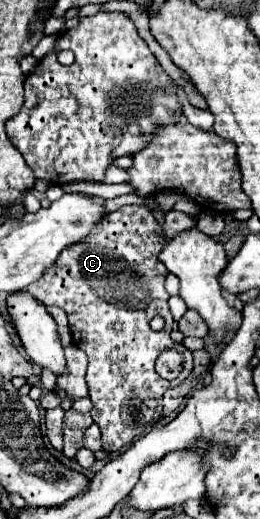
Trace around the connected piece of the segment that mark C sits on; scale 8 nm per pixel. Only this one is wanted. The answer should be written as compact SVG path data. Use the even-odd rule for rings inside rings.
M125 205L105 215L85 241L63 249L41 279L27 289L41 303L61 307L67 313L73 343L89 357L85 379L93 401L91 417L101 429L107 453L119 451L153 429L163 415L163 393L185 381L193 369L191 351L177 349L177 343L169 337L173 323L165 291L169 271L157 259L167 239L159 233L161 225L149 209ZM155 315L165 319L163 331L149 327ZM165 349L177 349L185 357L185 367L175 381L165 381L155 373L155 359Z

